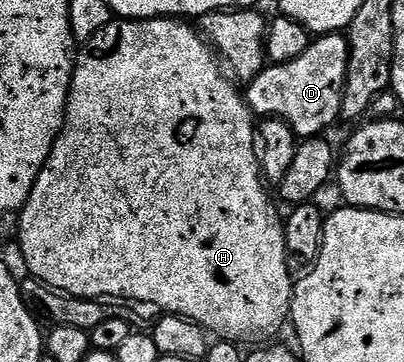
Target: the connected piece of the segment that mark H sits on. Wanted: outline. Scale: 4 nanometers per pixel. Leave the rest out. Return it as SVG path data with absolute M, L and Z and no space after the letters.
M152 17L146 21L114 19L80 46L69 84L69 101L65 105L65 125L19 214L21 226L17 229L17 241L21 244L21 257L29 268L30 278L43 281L60 293L69 293L73 297L120 299L141 307L154 305L162 314L195 322L217 339L273 339L290 320L289 308L293 306L295 284L287 263L283 217L277 214L269 198L270 190L262 178L259 159L255 155L255 114L242 90L240 93L228 76L221 77L222 66L217 66L209 58L210 46L200 32L189 25L192 24L188 20L175 17Z

